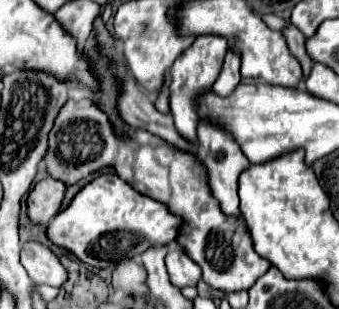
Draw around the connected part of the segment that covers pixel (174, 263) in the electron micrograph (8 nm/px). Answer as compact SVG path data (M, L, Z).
M183 250L169 252L165 264L167 264L169 278L177 288L195 286L201 280L201 268Z

